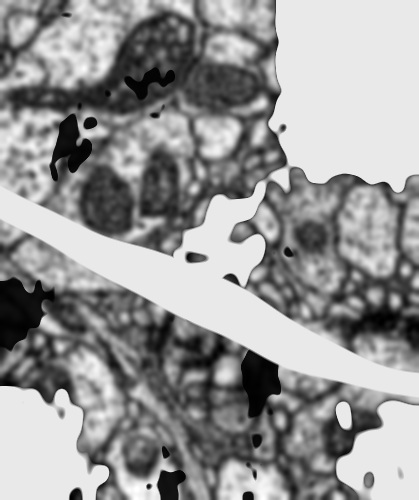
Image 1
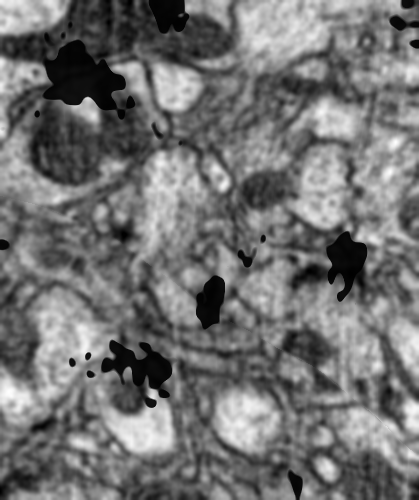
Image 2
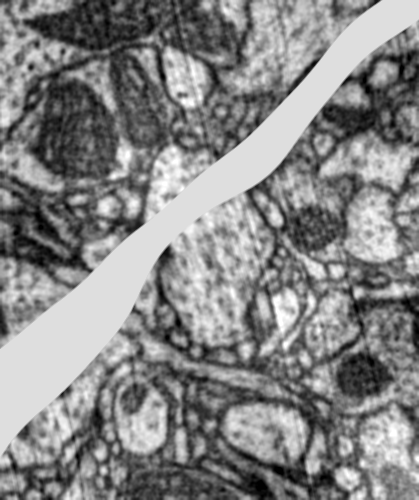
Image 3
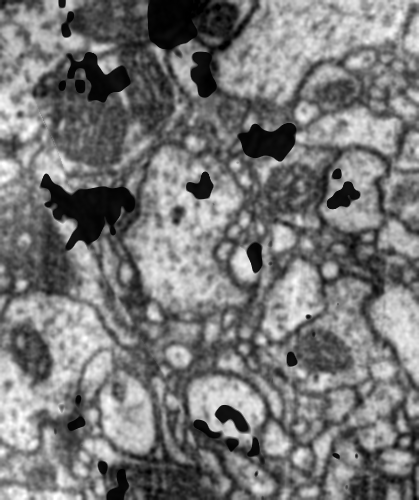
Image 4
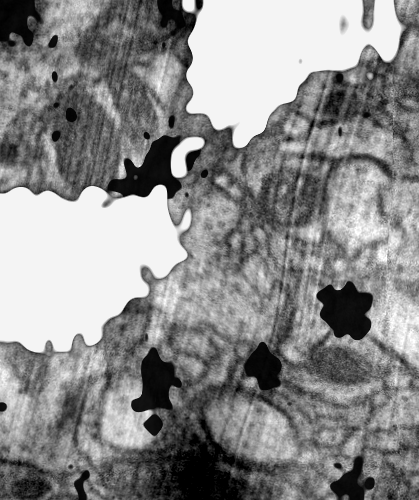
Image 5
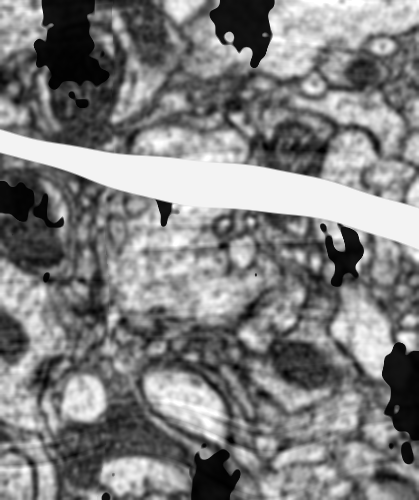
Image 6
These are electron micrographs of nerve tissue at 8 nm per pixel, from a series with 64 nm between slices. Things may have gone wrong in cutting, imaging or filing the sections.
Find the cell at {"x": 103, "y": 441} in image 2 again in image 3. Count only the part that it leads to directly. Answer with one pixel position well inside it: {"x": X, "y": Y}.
{"x": 107, "y": 430}

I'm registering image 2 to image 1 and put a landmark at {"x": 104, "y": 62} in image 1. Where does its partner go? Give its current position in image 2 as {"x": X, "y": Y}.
{"x": 55, "y": 14}

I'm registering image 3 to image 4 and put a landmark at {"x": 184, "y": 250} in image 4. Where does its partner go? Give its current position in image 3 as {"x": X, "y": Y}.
{"x": 228, "y": 294}

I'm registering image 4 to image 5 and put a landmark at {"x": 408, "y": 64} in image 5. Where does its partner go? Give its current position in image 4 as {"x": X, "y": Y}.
{"x": 414, "y": 54}

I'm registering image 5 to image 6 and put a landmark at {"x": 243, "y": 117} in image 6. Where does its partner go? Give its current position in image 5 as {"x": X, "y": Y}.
{"x": 228, "y": 178}

